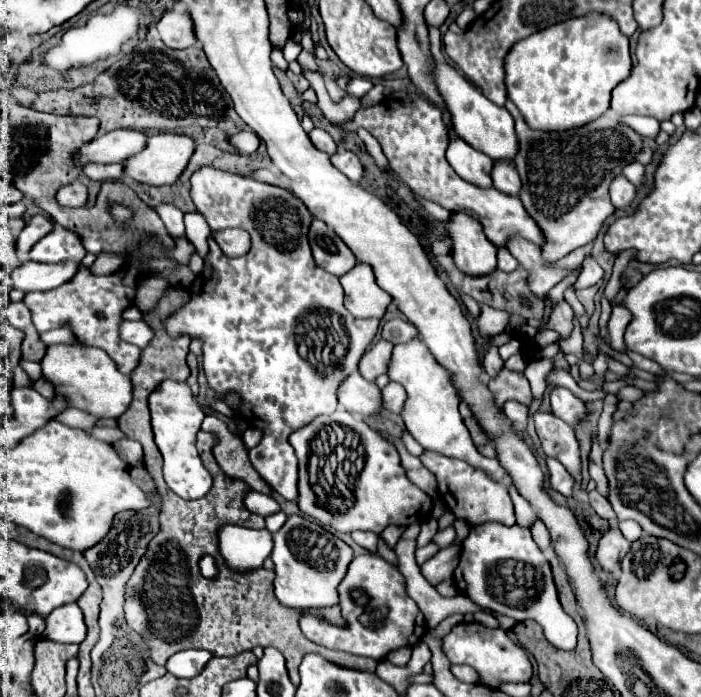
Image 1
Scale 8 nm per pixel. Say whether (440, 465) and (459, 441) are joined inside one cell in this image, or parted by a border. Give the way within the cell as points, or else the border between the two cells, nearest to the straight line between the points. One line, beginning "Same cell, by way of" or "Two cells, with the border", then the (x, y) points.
Two cells, with the border (424, 450), (438, 452), (443, 454), (443, 456), (451, 458), (466, 460), (469, 464), (485, 470), (487, 474), (491, 475), (491, 478), (507, 483)

